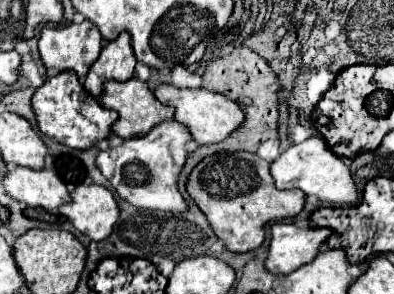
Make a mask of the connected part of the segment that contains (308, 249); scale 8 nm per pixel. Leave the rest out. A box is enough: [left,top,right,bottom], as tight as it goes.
[264,222,332,274]

